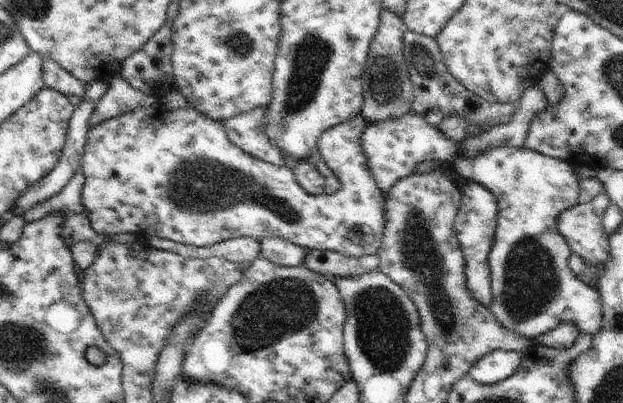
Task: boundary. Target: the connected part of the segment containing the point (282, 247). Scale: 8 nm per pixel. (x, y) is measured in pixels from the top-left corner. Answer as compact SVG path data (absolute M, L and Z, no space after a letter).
M268 237L260 241L260 258L283 267L297 267L302 265L307 249L295 245L280 237Z

